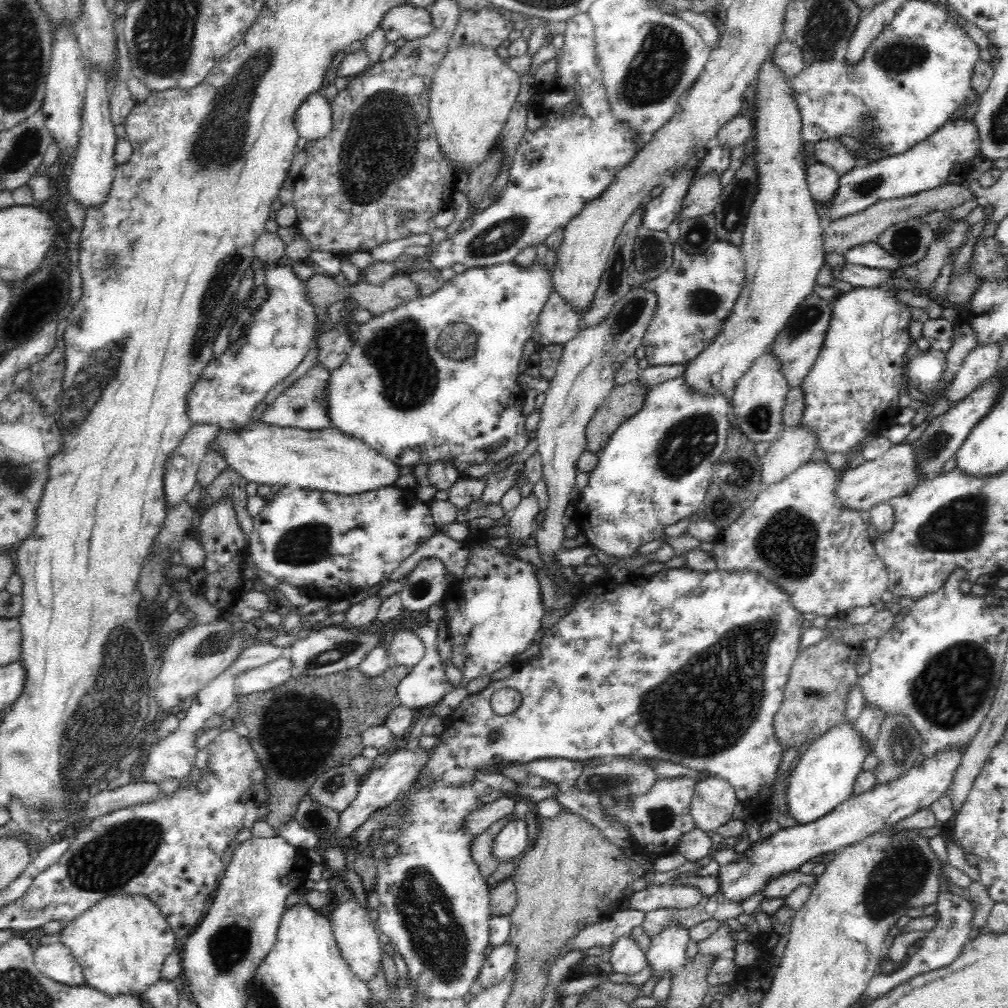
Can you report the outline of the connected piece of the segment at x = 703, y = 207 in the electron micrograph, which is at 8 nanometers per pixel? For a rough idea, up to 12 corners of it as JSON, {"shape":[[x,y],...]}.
{"shape":[[718,173],[692,181],[681,220],[713,212],[723,189]]}

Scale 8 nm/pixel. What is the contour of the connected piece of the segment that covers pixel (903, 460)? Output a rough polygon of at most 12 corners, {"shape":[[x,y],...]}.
{"shape":[[913,442],[840,472],[838,502],[869,510],[922,482]]}

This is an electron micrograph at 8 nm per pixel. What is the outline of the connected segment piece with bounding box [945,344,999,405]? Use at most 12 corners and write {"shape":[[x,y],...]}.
{"shape":[[977,346],[945,394],[954,405],[995,374],[999,346]]}

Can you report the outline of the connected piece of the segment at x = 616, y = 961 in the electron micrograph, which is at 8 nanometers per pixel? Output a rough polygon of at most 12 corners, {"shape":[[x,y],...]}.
{"shape":[[630,935],[614,942],[615,973],[636,975],[648,964]]}

